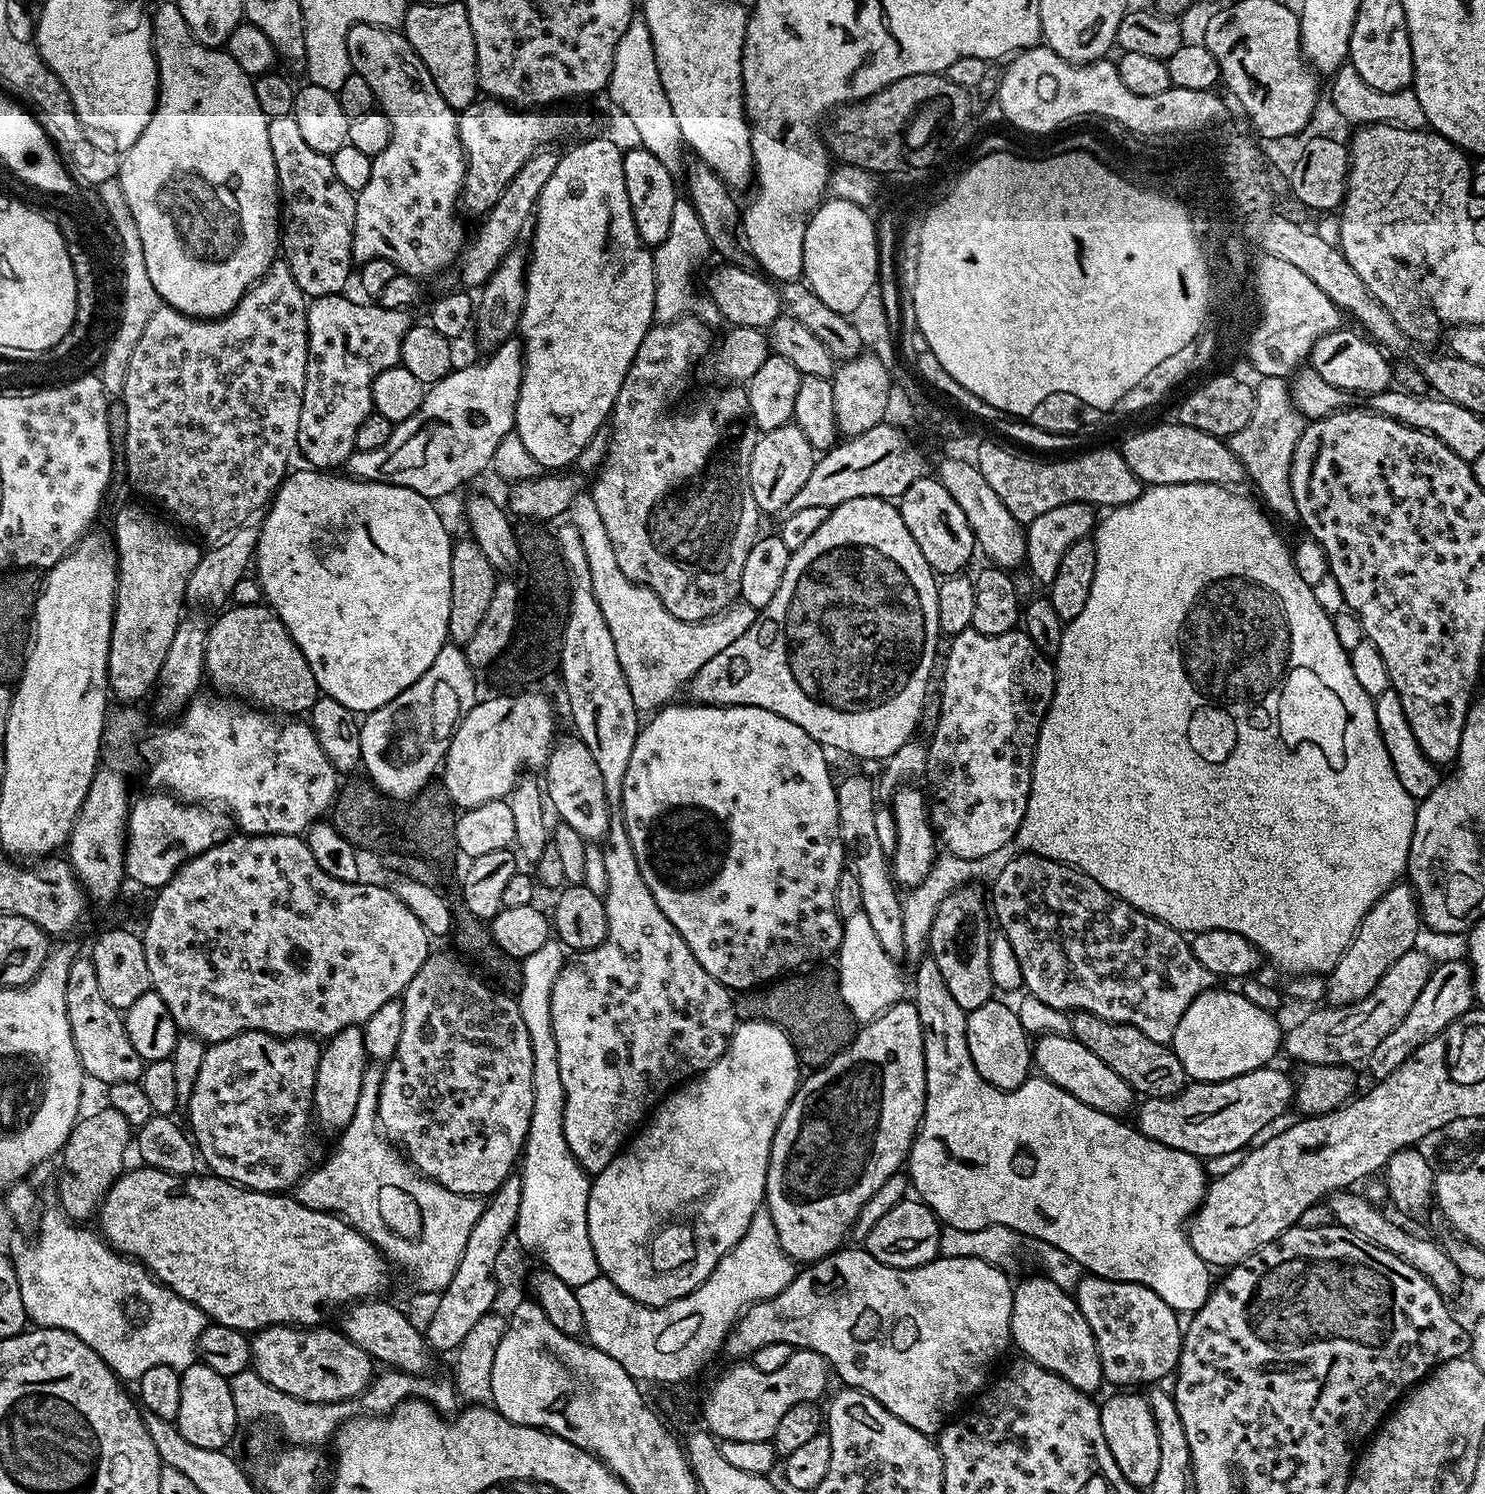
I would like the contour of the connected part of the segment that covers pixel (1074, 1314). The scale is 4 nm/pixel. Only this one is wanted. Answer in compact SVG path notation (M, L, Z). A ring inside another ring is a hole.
M1044 1274L1035 1275L1017 1283L1012 1293L1011 1343L1017 1344L1027 1359L1058 1374L1079 1392L1095 1393L1095 1388L1102 1384L1100 1355L1082 1310L1067 1291Z

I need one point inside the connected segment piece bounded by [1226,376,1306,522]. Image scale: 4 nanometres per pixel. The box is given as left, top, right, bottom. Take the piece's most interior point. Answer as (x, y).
(1265, 446)

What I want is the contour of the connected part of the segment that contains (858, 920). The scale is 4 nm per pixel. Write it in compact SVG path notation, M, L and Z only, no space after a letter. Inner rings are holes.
M860 911L844 920L843 938L836 955L838 962L837 987L846 1006L852 1011L853 1021L867 1022L884 1015L892 1004L901 1003L904 980L900 977L899 965L886 954L882 944L871 928L870 918Z

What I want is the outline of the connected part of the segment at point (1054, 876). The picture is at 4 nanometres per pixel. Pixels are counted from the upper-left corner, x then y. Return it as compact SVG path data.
M1026 852L1020 855L1012 862L1007 864L1006 870L1003 871L996 881L990 884L990 908L994 913L994 920L1000 923L999 931L1008 939L1010 946L1014 950L1014 954L1018 958L1018 962L1022 966L1022 978L1024 979L1024 988L1027 991L1032 991L1042 1003L1048 1008L1061 1008L1062 1011L1068 1012L1067 1014L1072 1014L1075 1012L1089 1012L1094 1014L1098 1018L1106 1018L1110 1022L1115 1024L1129 1024L1134 1026L1138 1030L1142 1030L1142 1034L1146 1034L1146 1038L1151 1038L1153 1042L1158 1042L1159 1044L1171 1045L1172 1039L1174 1038L1174 1030L1178 1030L1178 1022L1182 1022L1182 1014L1186 1014L1186 1006L1190 1006L1190 1002L1194 1002L1194 998L1198 998L1198 994L1202 994L1208 988L1213 987L1214 978L1210 974L1210 970L1206 970L1206 966L1202 966L1202 962L1198 962L1198 958L1194 958L1192 953L1192 945L1186 939L1185 933L1177 932L1175 928L1171 928L1169 924L1162 923L1161 920L1155 920L1153 916L1148 916L1145 912L1139 912L1134 906L1130 906L1122 898L1118 898L1114 894L1110 894L1110 890L1103 888L1098 882L1094 882L1094 878L1090 878L1085 872L1079 872L1076 868L1071 868L1068 864L1063 864L1057 860L1051 860L1045 856L1036 856L1033 852Z

